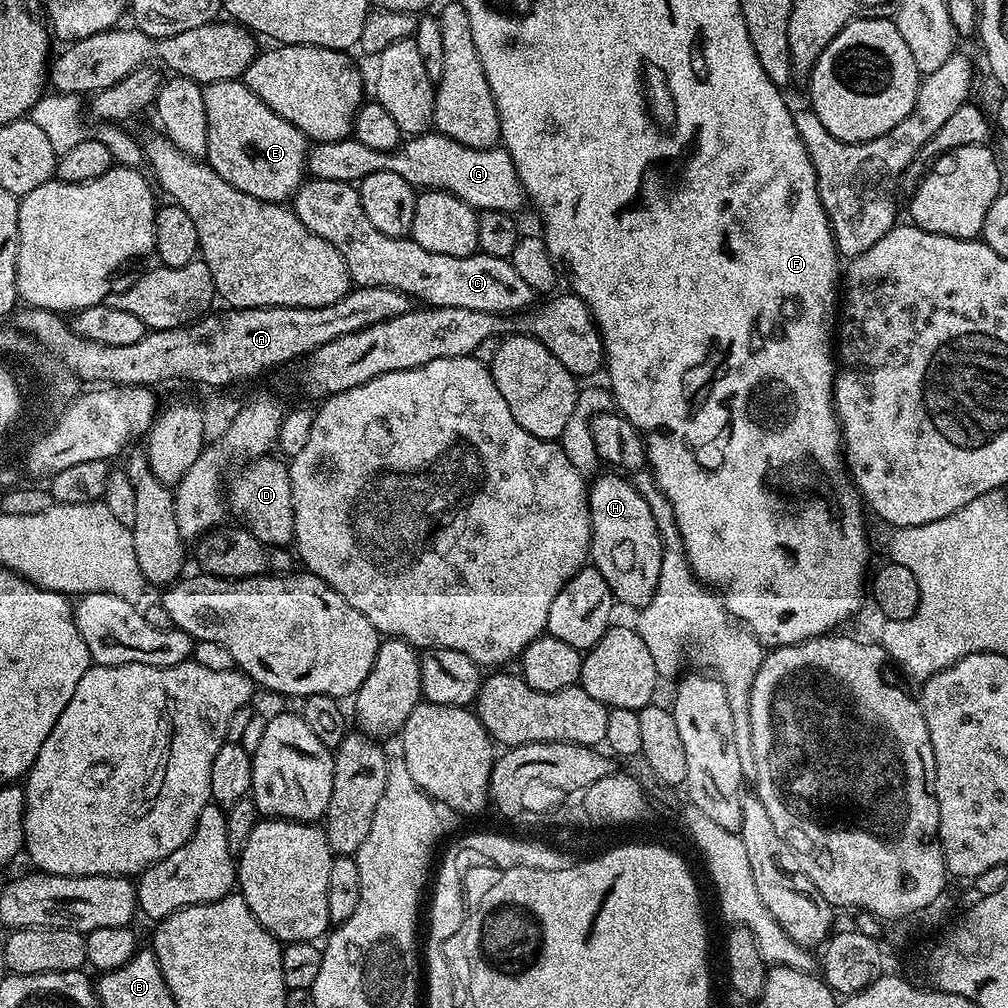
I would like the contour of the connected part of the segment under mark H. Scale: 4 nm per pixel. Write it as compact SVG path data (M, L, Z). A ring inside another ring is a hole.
M620 474L600 476L586 492L586 514L592 527L591 563L606 578L613 597L631 610L647 606L658 586L664 542L654 514L635 483Z

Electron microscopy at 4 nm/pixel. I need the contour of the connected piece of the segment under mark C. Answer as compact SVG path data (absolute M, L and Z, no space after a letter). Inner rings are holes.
M309 179L296 189L290 207L306 230L330 242L342 254L353 285L386 286L434 308L519 314L533 303L532 288L522 282L511 259L494 258L482 251L471 256L434 254L410 238L382 234L366 218L359 191L346 182Z

